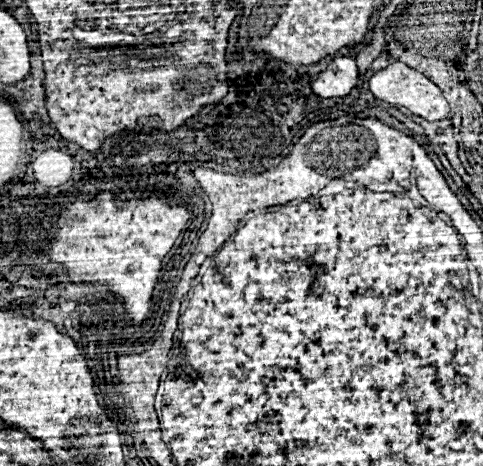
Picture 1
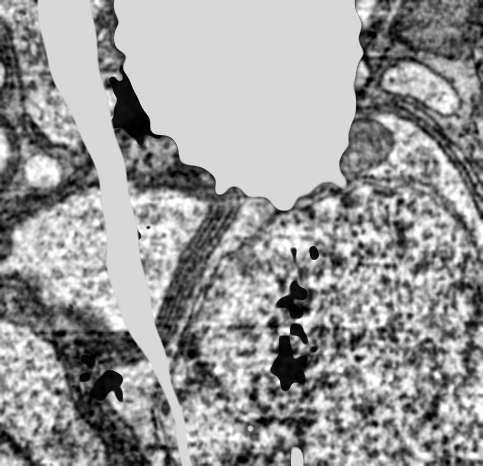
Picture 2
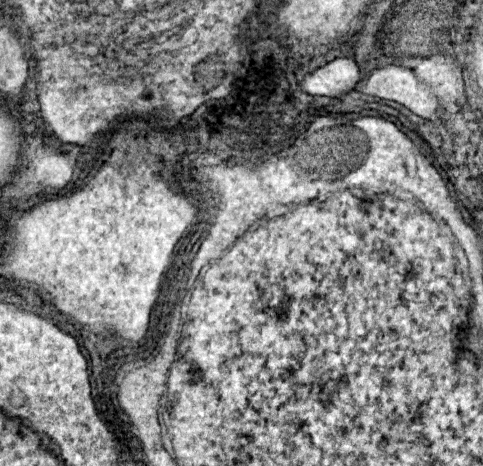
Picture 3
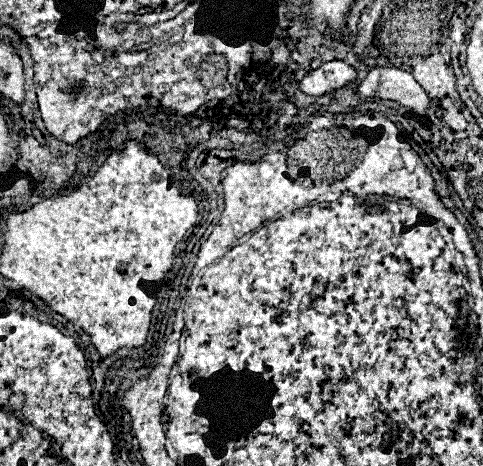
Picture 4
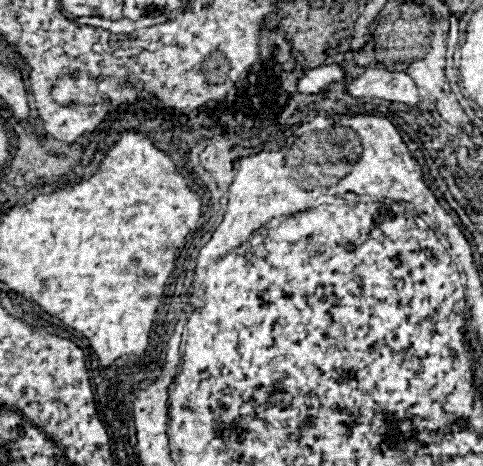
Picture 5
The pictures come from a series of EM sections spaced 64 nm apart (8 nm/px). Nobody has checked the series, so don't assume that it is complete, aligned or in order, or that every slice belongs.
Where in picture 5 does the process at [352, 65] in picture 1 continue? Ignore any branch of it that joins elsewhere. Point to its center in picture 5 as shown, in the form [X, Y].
[315, 81]

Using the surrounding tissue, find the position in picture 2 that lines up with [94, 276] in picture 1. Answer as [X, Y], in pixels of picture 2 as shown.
[76, 281]

